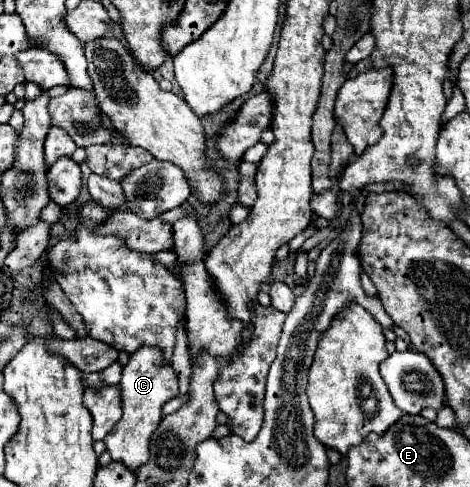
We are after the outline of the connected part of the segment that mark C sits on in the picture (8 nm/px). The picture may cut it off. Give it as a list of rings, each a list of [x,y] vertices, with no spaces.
[[[142,347],[128,365],[122,369],[122,381],[120,381],[120,399],[122,399],[122,419],[116,423],[116,427],[106,435],[104,443],[108,447],[108,453],[112,455],[112,461],[124,463],[130,471],[136,471],[140,465],[148,463],[150,459],[150,437],[156,431],[160,419],[162,419],[162,407],[166,401],[178,395],[178,377],[172,367],[160,367],[156,363],[160,359],[160,351],[152,347]]]

